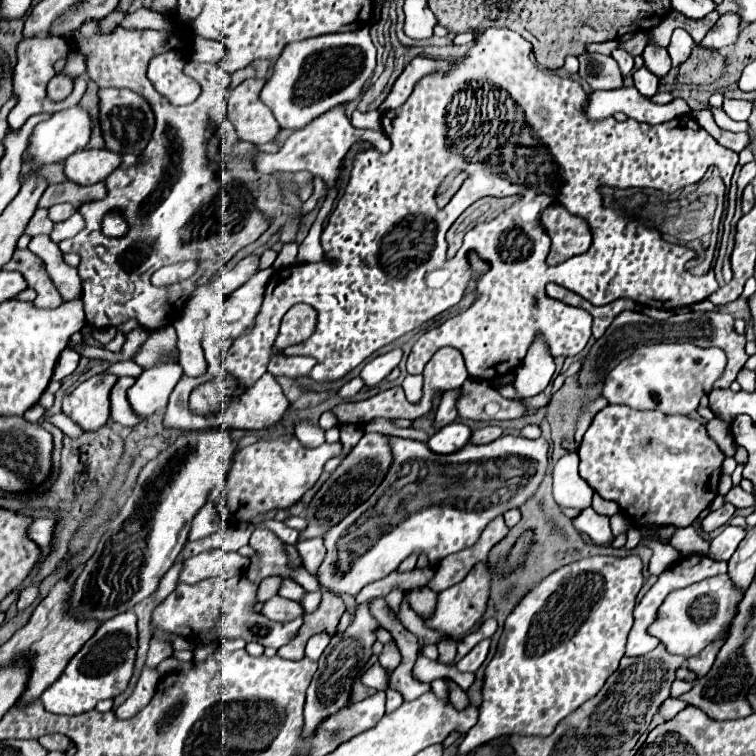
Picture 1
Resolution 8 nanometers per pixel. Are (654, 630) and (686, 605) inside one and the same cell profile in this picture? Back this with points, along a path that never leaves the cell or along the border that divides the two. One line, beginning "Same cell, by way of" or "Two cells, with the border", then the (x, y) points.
Same cell, by way of (674, 621)

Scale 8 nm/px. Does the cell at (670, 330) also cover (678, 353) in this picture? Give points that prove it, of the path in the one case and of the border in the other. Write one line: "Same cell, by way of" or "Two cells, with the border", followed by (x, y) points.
Two cells, with the border (636, 351), (641, 345), (647, 346), (663, 343), (690, 343), (694, 346), (699, 347), (718, 348)

